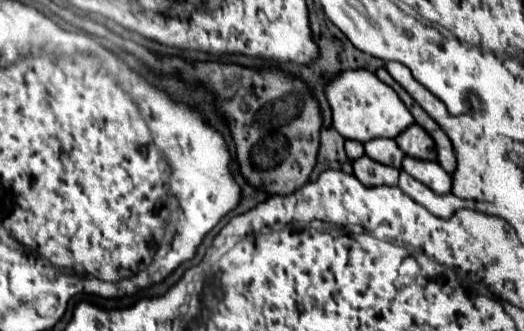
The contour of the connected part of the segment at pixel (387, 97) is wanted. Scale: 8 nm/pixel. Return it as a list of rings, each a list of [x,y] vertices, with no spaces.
[[[348,69],[340,71],[324,87],[326,99],[332,109],[332,127],[340,131],[344,139],[366,143],[368,139],[378,137],[396,138],[404,129],[414,125],[414,119],[406,105],[400,101],[396,91],[382,83],[376,73],[366,69]]]

